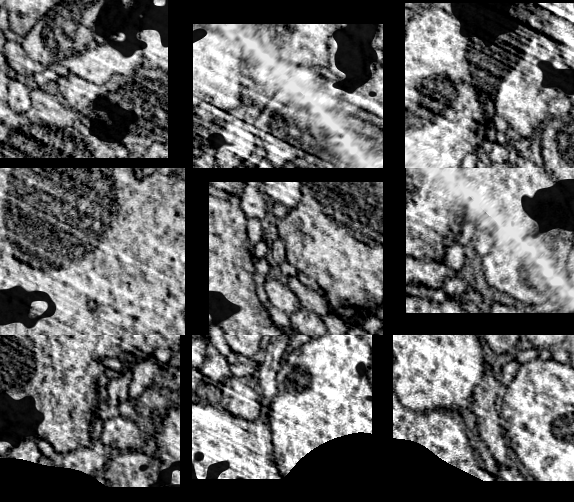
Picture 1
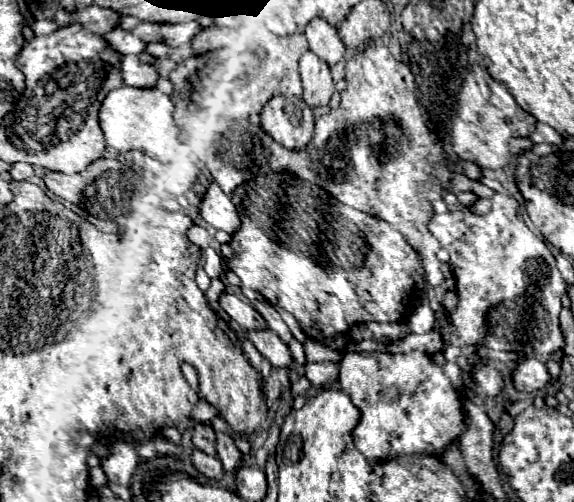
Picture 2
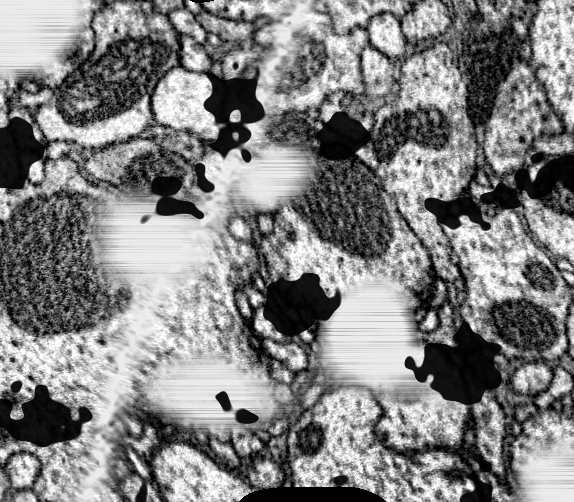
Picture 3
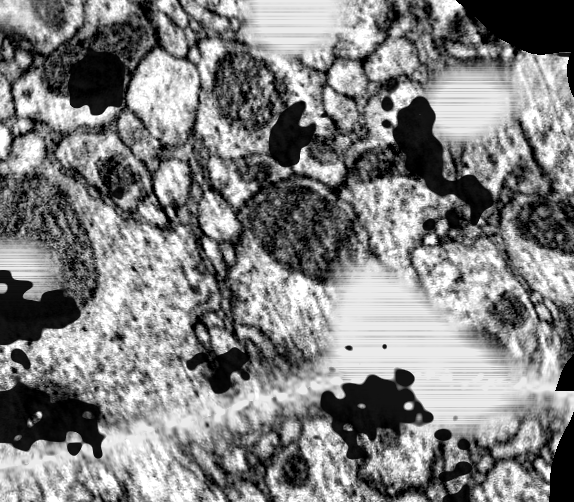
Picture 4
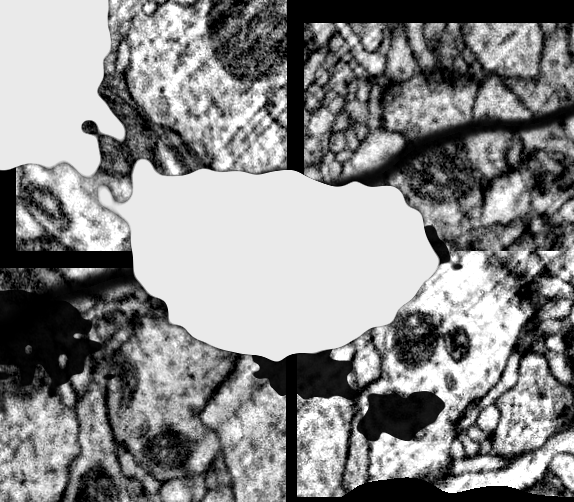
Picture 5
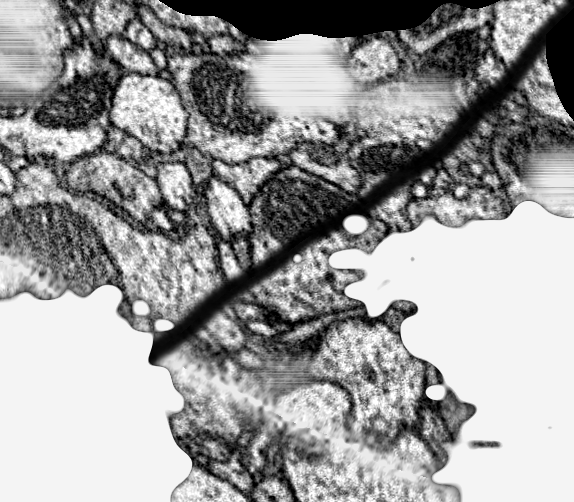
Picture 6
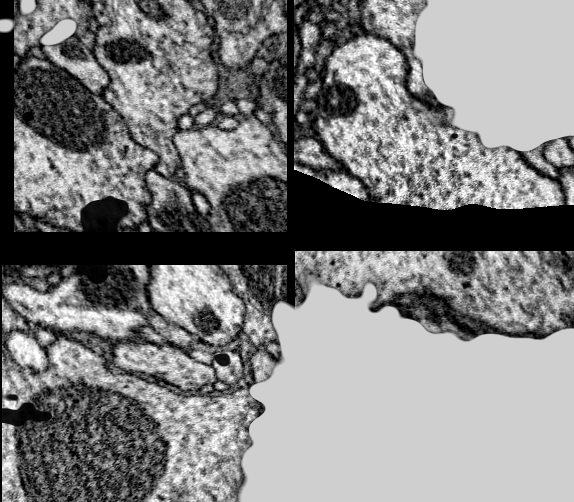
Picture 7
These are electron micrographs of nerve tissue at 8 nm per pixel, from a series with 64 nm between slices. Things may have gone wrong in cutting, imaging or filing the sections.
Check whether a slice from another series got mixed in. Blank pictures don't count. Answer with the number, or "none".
5

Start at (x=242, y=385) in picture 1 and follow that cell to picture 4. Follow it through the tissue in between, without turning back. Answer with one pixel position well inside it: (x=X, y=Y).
(x=245, y=497)

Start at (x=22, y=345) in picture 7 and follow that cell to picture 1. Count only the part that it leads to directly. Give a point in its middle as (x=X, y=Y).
(x=19, y=97)

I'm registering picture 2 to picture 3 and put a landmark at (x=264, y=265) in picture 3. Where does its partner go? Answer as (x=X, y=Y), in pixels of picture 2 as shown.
(x=224, y=261)

